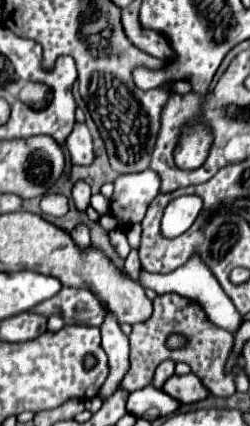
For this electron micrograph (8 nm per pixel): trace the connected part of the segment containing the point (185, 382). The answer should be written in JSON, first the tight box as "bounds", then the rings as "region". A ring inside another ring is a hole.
{"bounds":[164,374,208,404],"region":[[[186,374],[186,376],[172,376],[164,388],[166,394],[176,396],[176,400],[180,400],[182,404],[192,404],[192,402],[200,402],[204,398],[208,398],[208,388],[194,376],[194,374]]]}

